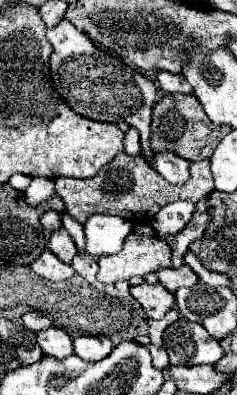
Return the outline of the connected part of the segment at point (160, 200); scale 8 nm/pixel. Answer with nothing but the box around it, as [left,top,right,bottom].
[54,153,214,223]

